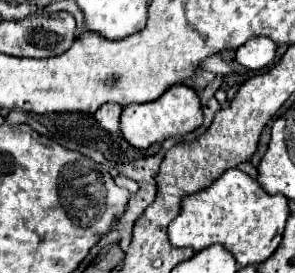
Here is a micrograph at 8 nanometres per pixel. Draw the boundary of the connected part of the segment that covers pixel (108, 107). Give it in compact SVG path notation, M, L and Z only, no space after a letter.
M104 103L96 113L96 121L100 123L102 129L106 129L108 133L116 133L118 125L120 125L120 113L122 113L122 105L118 103Z

